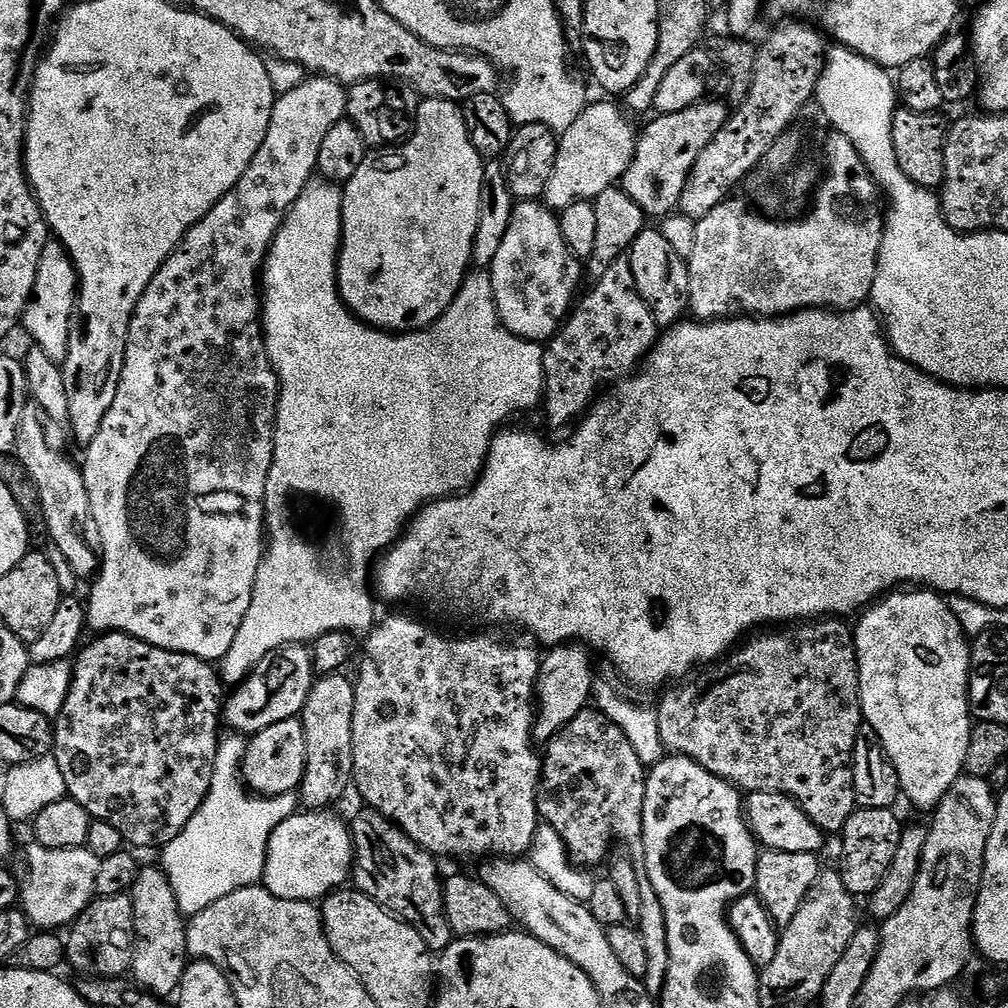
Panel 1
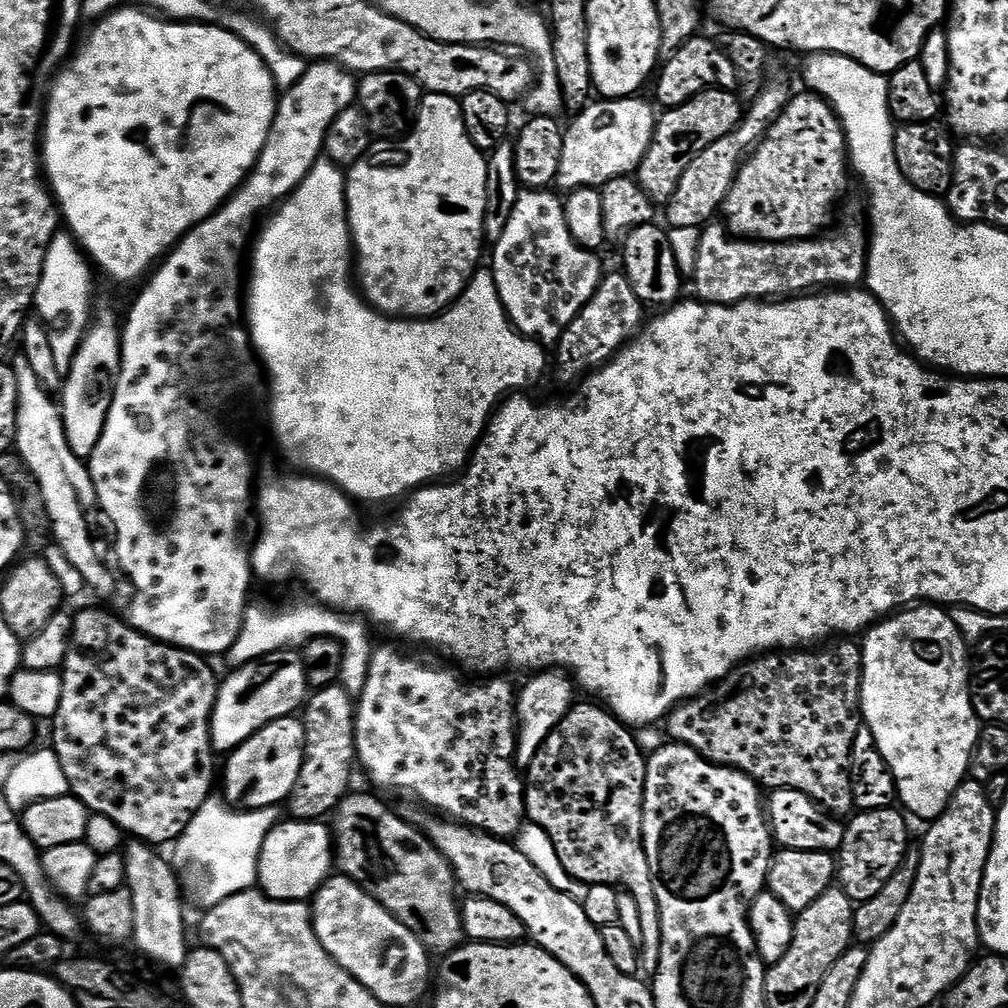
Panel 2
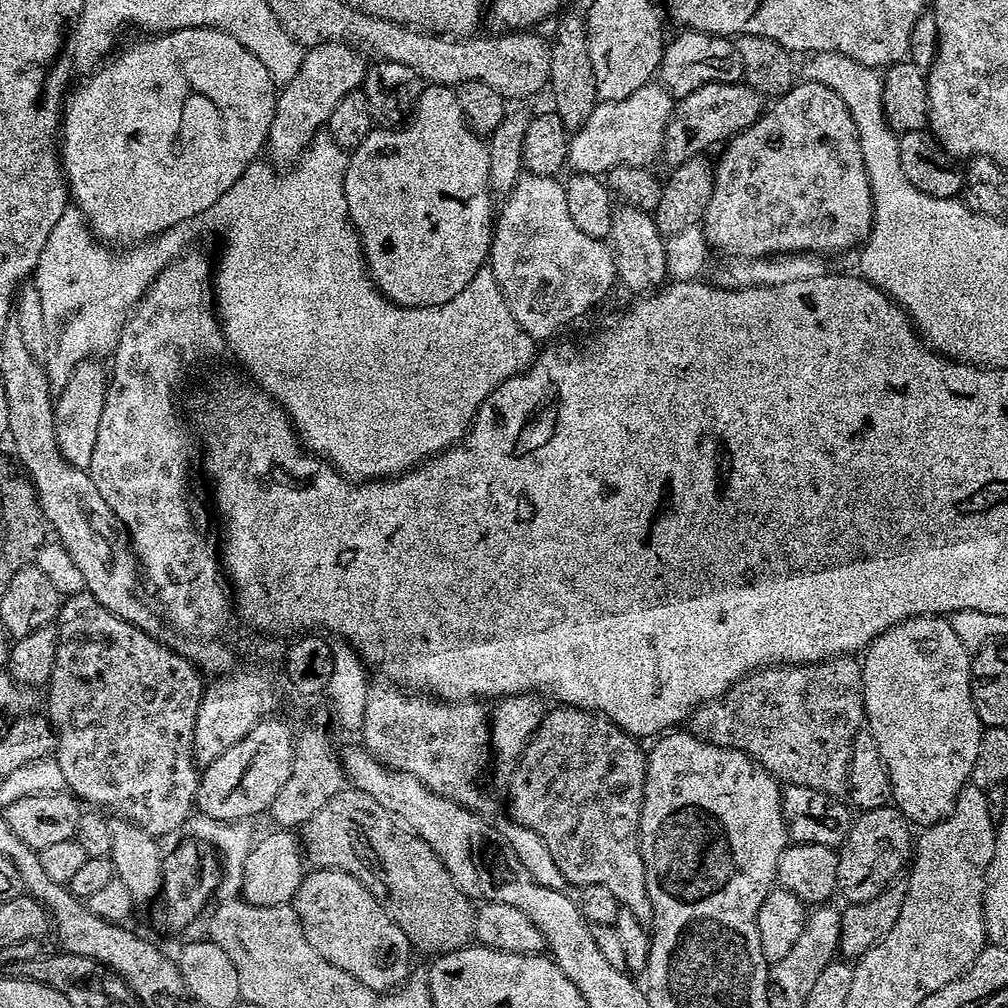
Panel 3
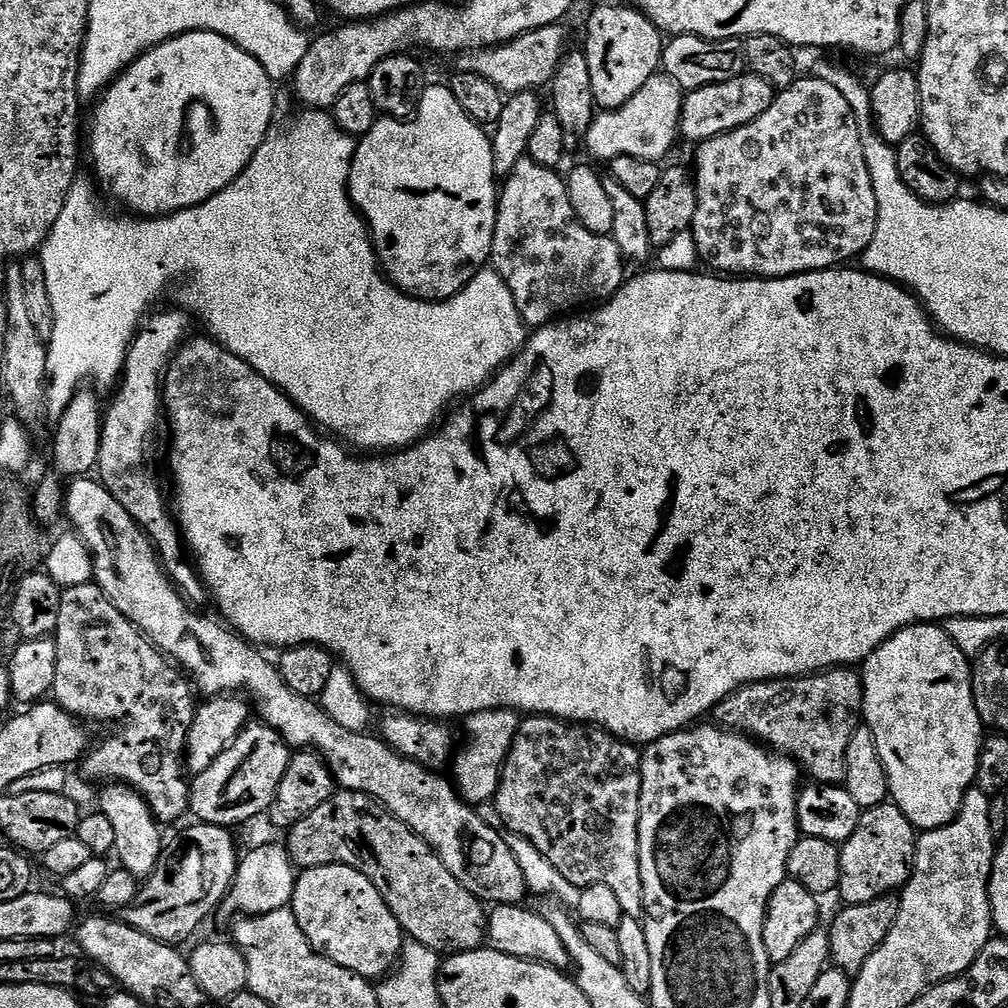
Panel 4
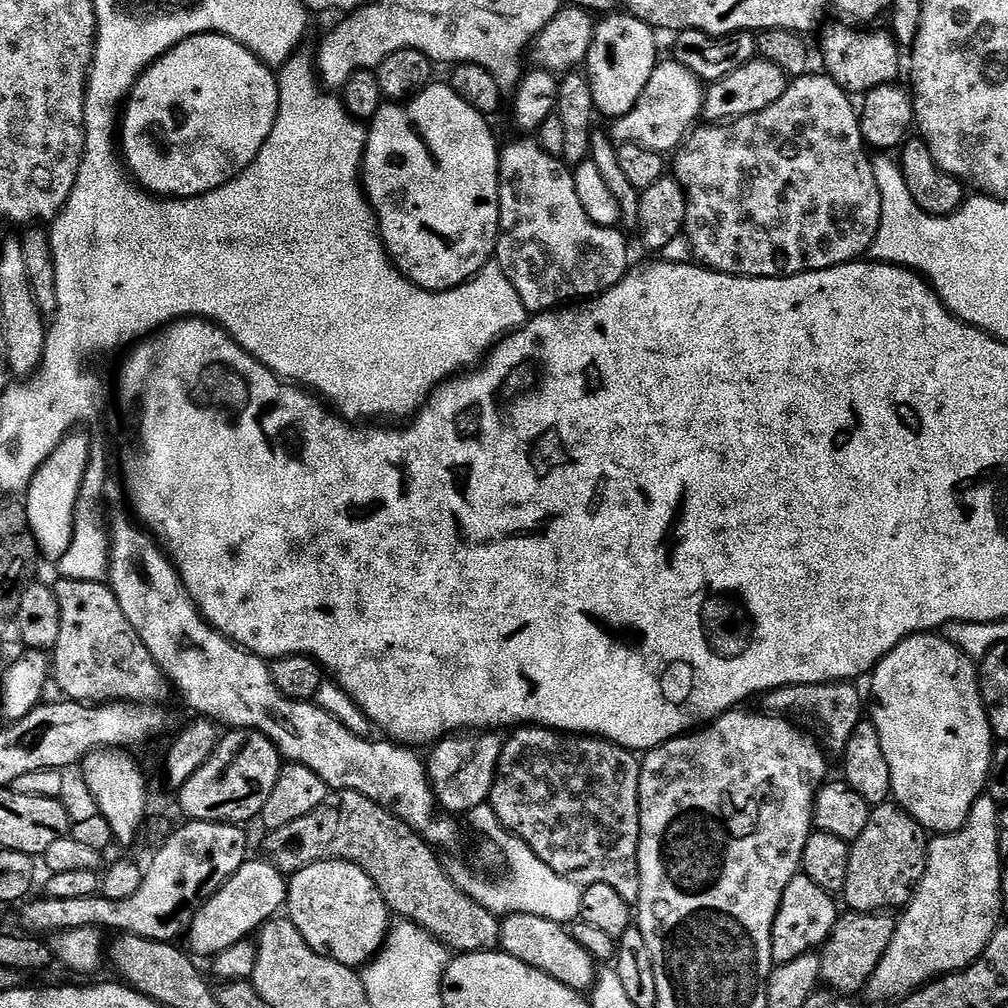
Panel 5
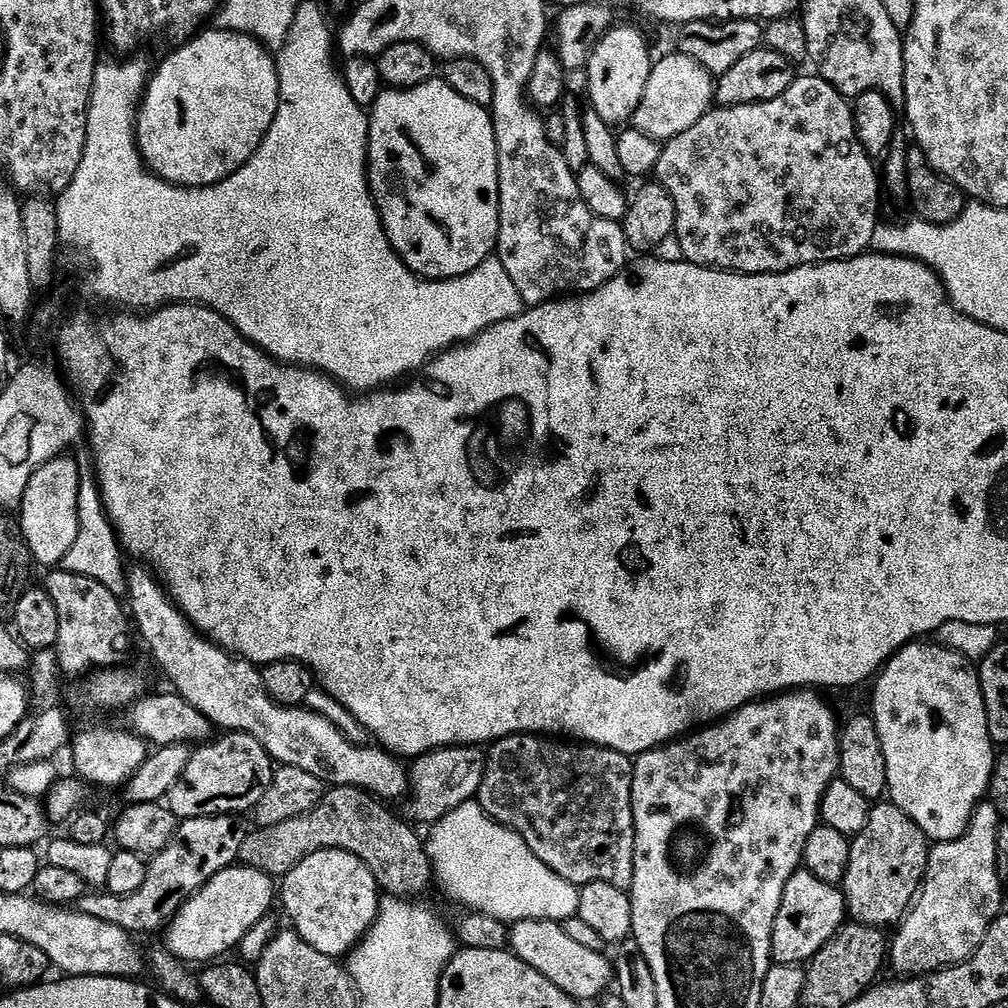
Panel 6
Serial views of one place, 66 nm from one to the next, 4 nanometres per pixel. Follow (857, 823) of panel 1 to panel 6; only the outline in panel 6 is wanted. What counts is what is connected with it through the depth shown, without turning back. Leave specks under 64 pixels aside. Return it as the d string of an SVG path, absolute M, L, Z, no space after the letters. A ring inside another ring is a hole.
M891 802L877 803L866 826L852 840L850 866L846 870L842 885L847 915L857 924L868 924L871 928L881 930L899 925L908 915L923 885L924 875L928 869L929 851L928 837L900 807Z

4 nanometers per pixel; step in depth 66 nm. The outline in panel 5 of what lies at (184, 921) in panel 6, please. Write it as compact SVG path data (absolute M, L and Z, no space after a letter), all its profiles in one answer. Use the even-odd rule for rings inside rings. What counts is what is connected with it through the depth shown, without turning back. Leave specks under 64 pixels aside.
M259 859L245 860L243 866L206 903L197 908L192 927L186 933L186 940L192 943L191 951L197 957L217 957L238 941L249 939L279 913L276 912L279 908L281 911L285 907L288 899L288 880L285 873L269 864L267 859Z

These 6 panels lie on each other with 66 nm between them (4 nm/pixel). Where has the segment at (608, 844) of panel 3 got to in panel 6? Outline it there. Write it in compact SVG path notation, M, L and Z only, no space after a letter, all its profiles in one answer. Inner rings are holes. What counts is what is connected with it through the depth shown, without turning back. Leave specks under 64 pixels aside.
M540 734L503 736L487 749L478 803L490 818L517 832L539 860L566 882L577 886L610 882L628 890L634 878L636 837L632 813L633 763L633 757L596 744L565 742Z

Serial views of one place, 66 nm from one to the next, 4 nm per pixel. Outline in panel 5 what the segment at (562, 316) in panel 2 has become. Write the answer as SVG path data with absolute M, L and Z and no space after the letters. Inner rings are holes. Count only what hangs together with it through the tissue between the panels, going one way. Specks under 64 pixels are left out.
M516 139L520 140L514 141L513 144L503 145L500 154L500 236L496 239L495 263L499 264L500 269L506 274L506 278L510 278L510 286L514 286L522 306L530 314L539 314L555 309L557 306L567 305L569 302L583 302L591 297L601 296L603 292L614 287L630 267L628 244L624 241L623 236L625 233L616 228L598 226L582 210L582 204L578 202L578 194L574 190L572 172L563 159L551 156L551 154L545 152L535 139Z

